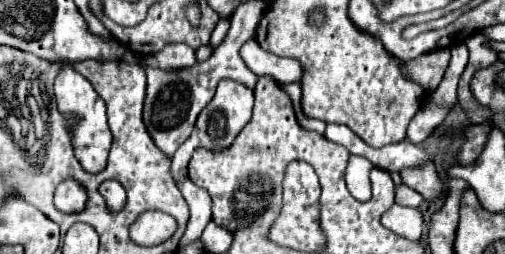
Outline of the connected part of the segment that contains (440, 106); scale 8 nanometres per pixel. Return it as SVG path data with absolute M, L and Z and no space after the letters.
M465 44L451 48L451 62L439 88L429 96L427 104L415 114L415 118L407 128L407 138L413 144L425 142L449 114L451 102L457 102L457 82L467 66L467 54L469 52Z

